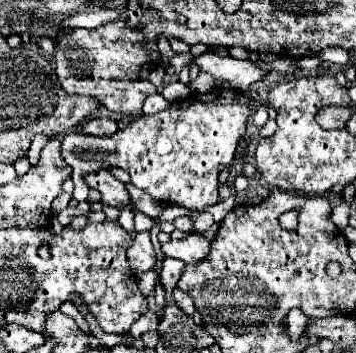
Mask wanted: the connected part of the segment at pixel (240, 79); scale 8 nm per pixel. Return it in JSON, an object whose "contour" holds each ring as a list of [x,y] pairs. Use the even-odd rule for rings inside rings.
{"contour":[[[206,51],[204,55],[198,55],[192,59],[192,63],[198,65],[200,71],[210,73],[214,79],[224,79],[230,83],[234,91],[244,93],[254,81],[262,79],[264,71],[258,69],[248,59],[236,59],[232,55],[218,55],[216,51]]]}

